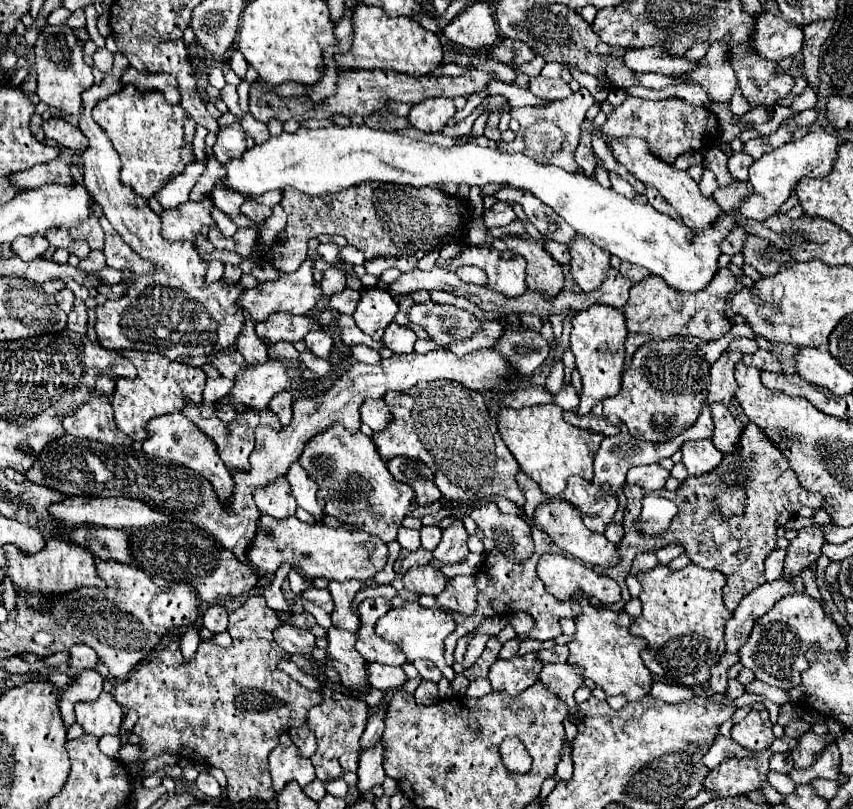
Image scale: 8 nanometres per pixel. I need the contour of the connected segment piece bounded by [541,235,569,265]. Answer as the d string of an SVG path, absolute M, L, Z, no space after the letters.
M541 235L541 239L543 239L543 247L547 249L547 253L551 253L551 257L553 257L555 261L559 261L561 265L569 265L567 245L557 243L557 241L551 241L551 239L547 239L547 237L543 237L543 235Z

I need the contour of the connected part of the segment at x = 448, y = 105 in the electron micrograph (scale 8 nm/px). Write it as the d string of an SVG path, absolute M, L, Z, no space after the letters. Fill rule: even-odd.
M439 97L439 99L425 99L423 103L413 105L407 119L415 129L425 133L435 133L441 131L447 119L451 119L453 115L455 115L453 101Z

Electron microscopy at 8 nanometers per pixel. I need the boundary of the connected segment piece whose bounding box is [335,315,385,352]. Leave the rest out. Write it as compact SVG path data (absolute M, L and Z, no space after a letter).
M337 315L337 317L335 317L335 325L337 325L337 329L339 329L339 339L343 339L345 345L365 343L365 345L378 352L385 347L382 341L373 341L369 335L365 335L363 331L359 331L359 329L355 327L353 317L349 317L349 315Z

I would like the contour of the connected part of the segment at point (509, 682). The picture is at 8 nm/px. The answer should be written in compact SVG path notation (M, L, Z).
M527 653L525 657L515 655L513 659L507 659L507 661L499 659L493 663L489 669L489 681L495 691L507 691L509 695L517 697L521 691L525 691L527 687L531 687L539 679L541 669L543 669L543 663L537 659L537 653Z

